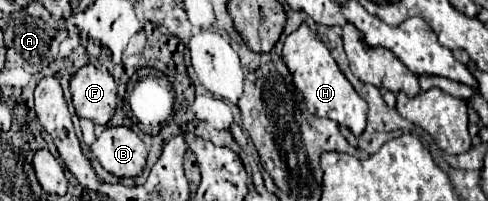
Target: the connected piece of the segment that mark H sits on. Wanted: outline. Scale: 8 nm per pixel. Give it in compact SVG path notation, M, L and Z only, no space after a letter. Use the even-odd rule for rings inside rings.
M303 23L297 31L293 31L285 39L283 61L289 67L293 75L293 83L301 91L303 101L313 115L327 117L327 119L337 121L339 125L349 127L355 137L363 133L365 121L367 121L367 101L353 89L353 85L347 81L347 77L337 67L325 43L309 29L307 23Z

